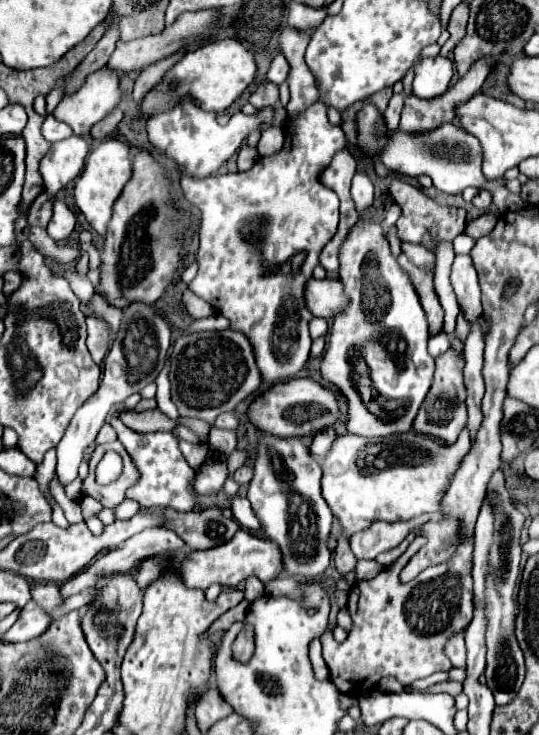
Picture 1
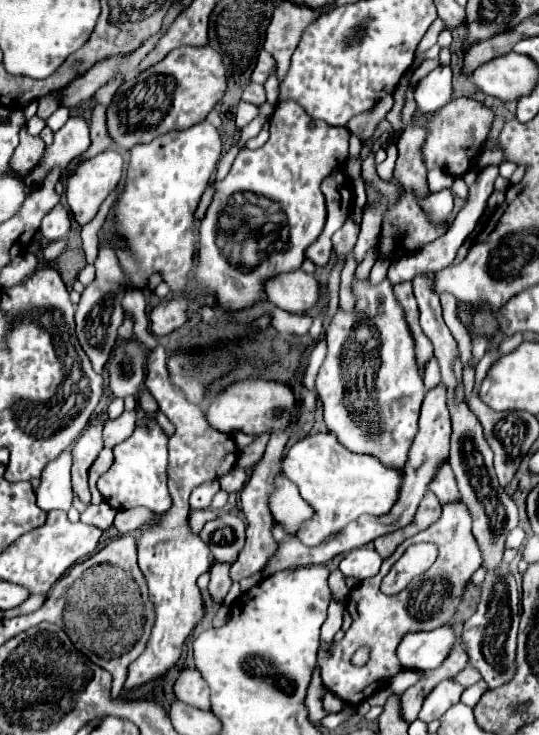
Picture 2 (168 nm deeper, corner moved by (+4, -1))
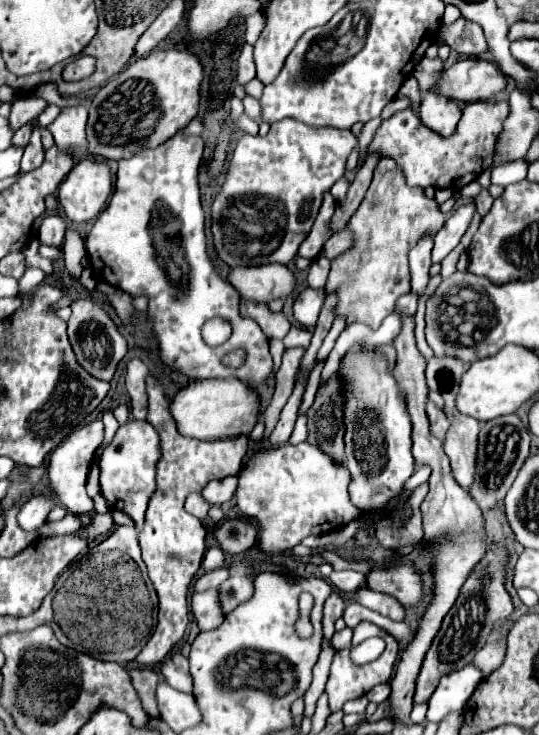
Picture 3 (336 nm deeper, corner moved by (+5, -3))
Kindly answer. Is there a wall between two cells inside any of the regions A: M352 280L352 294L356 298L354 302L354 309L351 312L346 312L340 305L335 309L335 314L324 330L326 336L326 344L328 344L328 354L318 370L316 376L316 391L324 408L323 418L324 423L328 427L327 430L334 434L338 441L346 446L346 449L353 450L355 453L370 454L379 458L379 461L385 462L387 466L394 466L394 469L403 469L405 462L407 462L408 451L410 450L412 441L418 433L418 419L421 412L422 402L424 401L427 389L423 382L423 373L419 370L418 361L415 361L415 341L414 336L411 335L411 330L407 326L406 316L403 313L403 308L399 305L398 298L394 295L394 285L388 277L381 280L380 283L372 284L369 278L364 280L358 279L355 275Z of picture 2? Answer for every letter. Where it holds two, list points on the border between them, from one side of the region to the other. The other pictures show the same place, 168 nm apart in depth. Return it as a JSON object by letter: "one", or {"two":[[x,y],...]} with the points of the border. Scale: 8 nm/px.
{"A":"one"}

